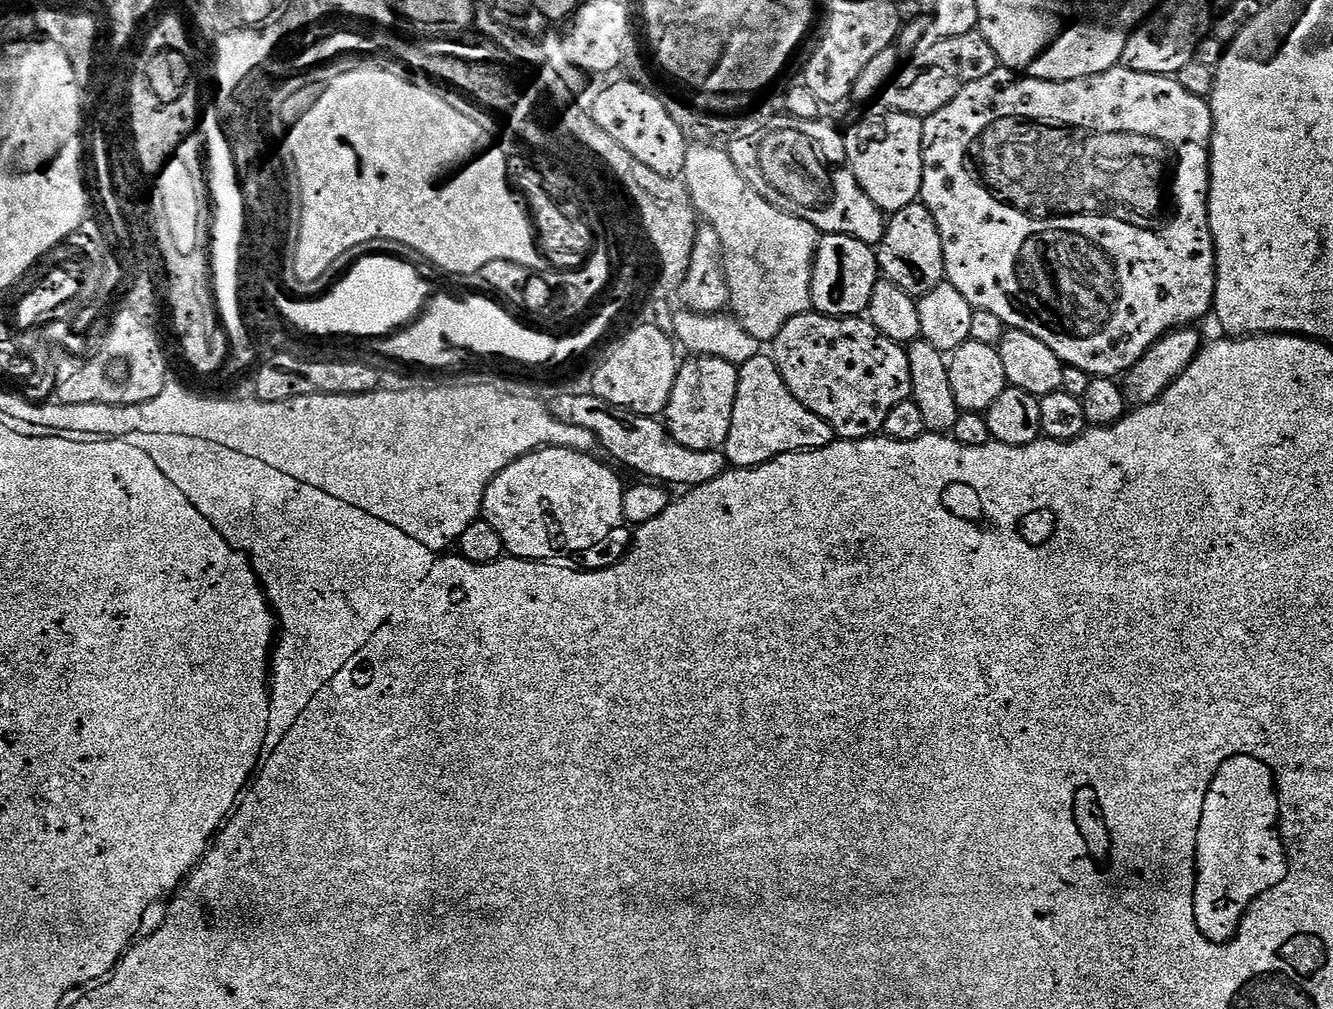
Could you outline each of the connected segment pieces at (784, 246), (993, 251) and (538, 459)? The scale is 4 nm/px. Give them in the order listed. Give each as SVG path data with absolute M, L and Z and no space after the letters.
M692 144L686 154L686 166L682 179L688 186L688 193L697 213L718 230L724 247L724 269L728 279L728 294L731 307L748 335L761 342L771 342L790 318L800 316L812 308L812 260L816 256L818 233L816 227L802 218L775 208L762 198L738 174L738 166L729 158L723 147L712 144Z
M997 66L997 67L996 67L996 69L995 69L995 70L994 70L994 74L986 74L986 78L978 78L978 82L970 82L970 86L966 86L966 90L962 90L962 94L958 94L958 98L954 98L954 102L946 102L946 106L942 106L942 110L938 110L938 111L937 111L937 112L936 112L936 113L935 113L935 114L934 114L934 115L933 115L933 116L930 116L930 117L927 117L927 119L925 119L925 120L924 120L924 177L923 177L923 178L922 178L922 190L921 190L921 191L920 191L920 200L921 200L921 201L922 201L922 203L924 203L924 205L925 205L925 206L927 206L927 208L928 208L928 209L929 209L929 210L930 210L930 214L934 214L934 222L938 222L938 234L942 234L942 250L943 250L943 251L944 251L944 275L945 275L945 277L946 277L946 280L947 280L947 283L950 283L950 284L952 284L952 285L953 285L953 286L954 286L954 290L958 290L958 294L962 294L962 298L966 298L966 302L970 302L970 306L971 306L971 307L972 307L972 309L973 309L973 310L990 310L990 314L995 314L995 316L996 316L996 317L998 317L998 318L1002 318L1002 322L1003 322L1003 323L1004 323L1004 327L1005 327L1005 329L1009 329L1009 328L1017 328L1017 329L1018 329L1018 330L1026 330L1026 334L1034 334L1034 338L1039 338L1039 339L1040 339L1040 341L1042 341L1042 342L1046 342L1046 346L1050 346L1050 350L1054 350L1054 354L1058 354L1058 358L1059 358L1059 359L1060 359L1060 361L1061 361L1061 362L1063 362L1063 364L1064 364L1064 365L1066 365L1066 366L1067 366L1067 367L1068 367L1068 368L1069 368L1069 369L1072 369L1072 368L1077 368L1077 370L1078 370L1078 371L1080 371L1080 372L1085 372L1085 374L1086 374L1086 375L1085 375L1085 377L1088 377L1088 378L1095 378L1095 377L1098 377L1098 376L1107 376L1107 377L1109 377L1109 378L1120 378L1120 377L1123 377L1123 376L1124 376L1124 375L1125 375L1125 374L1126 374L1126 373L1127 373L1127 372L1128 372L1128 371L1129 371L1129 370L1131 370L1131 368L1133 368L1133 366L1135 366L1135 365L1136 365L1136 364L1137 364L1137 362L1139 362L1139 361L1140 361L1140 359L1141 359L1141 358L1142 358L1142 357L1143 357L1143 356L1145 356L1145 355L1146 355L1146 353L1148 353L1148 351L1149 351L1149 350L1150 350L1150 349L1151 349L1151 348L1153 348L1153 346L1154 346L1154 345L1156 345L1156 343L1158 343L1158 342L1159 342L1159 340L1161 340L1161 339L1162 339L1162 338L1163 338L1163 336L1166 336L1166 335L1168 335L1168 333L1169 333L1169 332L1175 332L1175 331L1176 331L1176 329L1178 329L1178 328L1186 328L1186 327L1189 327L1189 326L1192 326L1192 325L1195 325L1195 324L1196 324L1196 323L1197 323L1197 322L1196 322L1196 321L1195 321L1195 320L1200 320L1200 319L1202 319L1202 318L1203 318L1203 316L1204 316L1204 315L1206 315L1206 314L1207 314L1207 312L1208 312L1208 315L1209 315L1209 313L1211 313L1211 312L1212 312L1212 311L1213 311L1213 308L1214 308L1214 305L1215 305L1215 302L1216 302L1216 243L1215 243L1215 242L1214 242L1214 241L1212 241L1212 231L1211 231L1211 230L1210 230L1210 222L1209 222L1209 221L1208 221L1208 155L1209 155L1209 154L1210 154L1210 146L1211 146L1211 145L1212 145L1212 105L1211 105L1211 103L1209 103L1209 101L1208 101L1208 100L1203 100L1203 99L1202 99L1202 98L1194 98L1194 94L1190 94L1190 90L1186 90L1186 89L1185 89L1185 88L1183 88L1183 87L1182 87L1182 86L1181 86L1181 85L1180 85L1180 82L1179 82L1179 79L1176 79L1176 78L1173 78L1173 77L1171 77L1171 76L1159 76L1159 75L1158 75L1158 74L1138 74L1138 73L1137 73L1137 72L1135 72L1135 71L1134 71L1134 70L1130 70L1130 69L1129 69L1129 68L1125 68L1125 67L1123 67L1123 66L1117 66L1117 67L1114 67L1114 68L1111 68L1111 69L1110 69L1110 70L1106 70L1106 71L1105 71L1105 72L1103 72L1103 73L1102 73L1102 74L1094 74L1094 75L1093 75L1093 76L1087 76L1087 77L1086 77L1086 78L1078 78L1078 79L1077 79L1077 80L1039 80L1039 79L1038 79L1038 78L1034 78L1034 77L1033 77L1033 76L1025 76L1025 75L1023 75L1023 74L1017 74L1017 73L1015 73L1015 72L1013 72L1013 71L1012 71L1012 69L1010 69L1010 68L1006 68L1006 67L1003 67L1003 66Z
M537 448L518 458L502 470L486 486L482 520L497 532L503 551L518 560L556 562L559 556L572 556L575 552L588 552L604 544L619 524L625 523L622 502L626 485L620 481L615 467L607 468L595 455L569 448Z

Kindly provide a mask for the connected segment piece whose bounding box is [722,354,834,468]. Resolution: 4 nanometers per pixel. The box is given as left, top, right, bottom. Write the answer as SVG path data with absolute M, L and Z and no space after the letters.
M761 354L750 358L750 362L739 365L738 390L734 398L734 414L730 418L730 434L724 443L723 452L728 455L728 462L732 468L757 468L759 464L770 462L782 454L791 452L807 452L813 448L827 448L834 439L831 426L825 420L818 418L782 382L782 374L778 374L778 366L771 355Z

